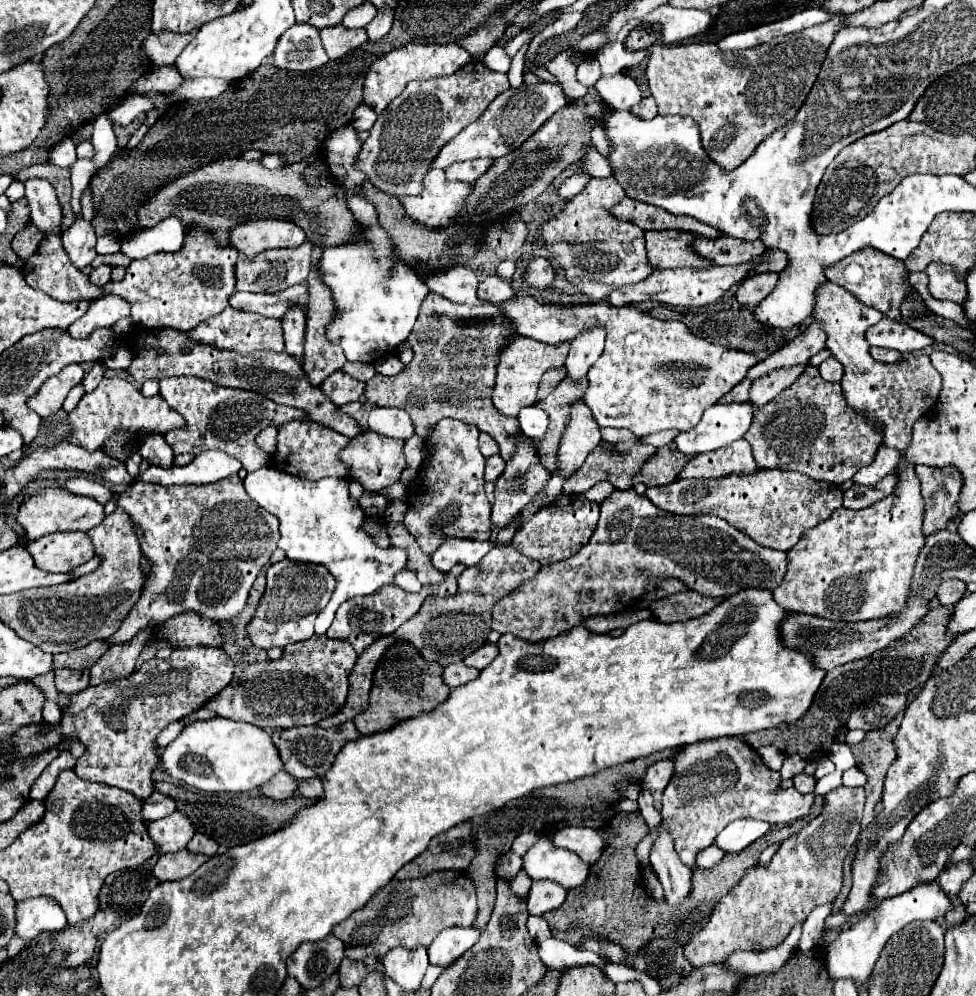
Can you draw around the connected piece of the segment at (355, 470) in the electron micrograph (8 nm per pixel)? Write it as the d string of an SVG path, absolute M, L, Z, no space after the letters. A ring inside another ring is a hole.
M365 432L363 436L357 436L355 440L349 442L349 448L343 450L343 462L351 464L351 476L363 484L365 490L373 490L373 488L381 488L381 480L389 480L389 476L395 476L403 472L405 468L405 458L401 454L403 442L401 440L393 440L393 438L385 438L379 436L375 432Z

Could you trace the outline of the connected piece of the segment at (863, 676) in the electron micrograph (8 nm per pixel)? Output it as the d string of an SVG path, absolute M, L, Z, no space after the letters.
M941 604L933 606L929 610L929 614L923 616L913 630L909 630L903 638L891 642L887 648L883 648L867 658L855 660L851 664L843 664L843 666L827 672L823 678L823 684L819 686L819 690L815 694L811 708L807 710L807 714L803 718L799 718L791 724L743 734L737 738L743 740L745 744L749 744L751 748L775 746L785 756L799 754L803 760L813 760L813 750L815 750L815 760L825 758L829 754L831 744L835 742L837 726L841 722L845 722L845 718L861 702L871 700L881 694L891 694L891 692L907 694L907 692L915 690L919 684L927 682L931 668L935 666L935 656L939 656L939 652L943 652L943 648L947 648L947 644L953 640L951 636L945 634L949 616L951 616L951 608L941 606Z

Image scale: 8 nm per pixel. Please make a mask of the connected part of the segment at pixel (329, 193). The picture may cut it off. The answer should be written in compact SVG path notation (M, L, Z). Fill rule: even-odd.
M319 153L281 170L267 170L261 160L217 160L167 184L167 188L163 188L163 192L159 192L159 196L155 196L155 200L151 200L143 212L139 212L139 226L151 226L165 216L175 214L183 220L185 226L199 224L211 230L217 240L227 240L229 244L229 232L233 226L245 224L249 220L277 218L301 226L309 240L321 236L321 248L333 248L359 238L359 230L363 228L347 206L343 184L325 169L328 169L327 163ZM307 166L318 170L323 176L319 186L311 186L307 180L303 180L303 170Z

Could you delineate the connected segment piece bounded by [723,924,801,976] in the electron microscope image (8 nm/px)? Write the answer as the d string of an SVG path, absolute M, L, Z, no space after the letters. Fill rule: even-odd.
M801 924L795 926L779 946L769 948L765 952L733 952L731 956L727 956L723 964L727 970L735 974L751 976L751 974L763 974L763 972L765 974L777 972L799 946L799 938L801 938Z

